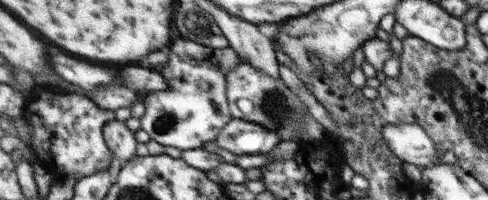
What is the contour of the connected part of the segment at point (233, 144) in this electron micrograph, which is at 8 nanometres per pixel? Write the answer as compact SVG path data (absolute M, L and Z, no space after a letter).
M231 118L230 123L222 128L214 143L238 157L266 154L274 150L281 141L276 132L259 123Z

